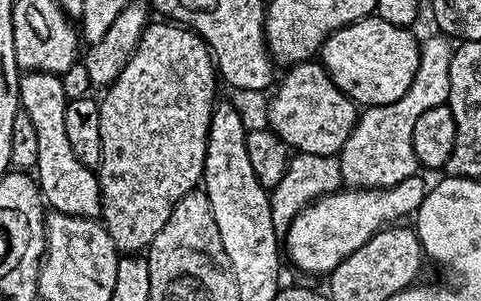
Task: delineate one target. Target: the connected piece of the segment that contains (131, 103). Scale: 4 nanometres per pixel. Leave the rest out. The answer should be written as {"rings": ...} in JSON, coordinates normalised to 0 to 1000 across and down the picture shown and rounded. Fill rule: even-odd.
{"rings":[[[353,66],[326,70],[314,70],[306,83],[274,199],[266,199],[266,213],[258,213],[258,239],[249,239],[249,252],[241,252],[237,276],[214,309],[220,316],[210,316],[208,326],[212,542],[200,555],[204,608],[212,618],[208,734],[220,754],[225,784],[237,804],[237,814],[254,837],[295,837],[316,814],[322,784],[333,771],[333,757],[341,757],[341,744],[349,744],[349,718],[358,718],[358,691],[389,638],[405,628],[418,608],[420,575],[424,571],[424,518],[432,492],[432,425],[441,399],[449,329],[455,322],[451,312],[453,286],[457,289],[457,249],[449,229],[443,176],[437,156],[428,150],[426,133],[403,110],[401,100],[376,80],[364,80]]]}

